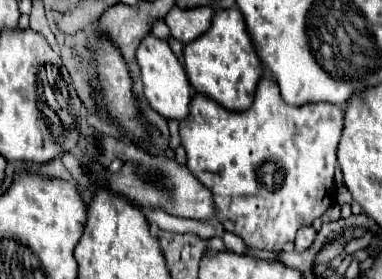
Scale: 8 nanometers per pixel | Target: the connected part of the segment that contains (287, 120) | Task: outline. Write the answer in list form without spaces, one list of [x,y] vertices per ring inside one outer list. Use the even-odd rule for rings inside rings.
[[[266,75],[260,79],[256,97],[250,109],[242,113],[226,111],[222,105],[212,101],[208,95],[196,93],[190,101],[190,115],[180,123],[180,139],[186,149],[190,173],[210,189],[216,207],[216,219],[224,227],[236,225],[236,235],[240,235],[248,249],[280,251],[286,241],[294,241],[296,231],[302,225],[312,225],[316,217],[334,203],[334,169],[336,169],[336,147],[340,141],[344,125],[342,107],[330,103],[308,103],[304,107],[286,105],[280,97],[276,81]],[[282,169],[282,183],[274,183],[274,171]]]

